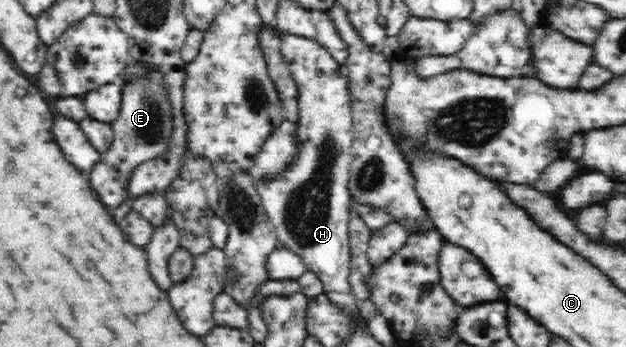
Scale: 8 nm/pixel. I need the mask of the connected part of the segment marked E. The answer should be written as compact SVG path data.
M155 71L153 78L137 84L124 85L122 105L119 116L110 121L113 138L110 148L101 153L101 161L89 172L93 188L97 190L99 198L107 208L117 208L123 202L130 200L129 190L132 169L139 164L158 158L159 154L169 150L167 138L171 134L171 115L169 103L165 99L161 76Z

